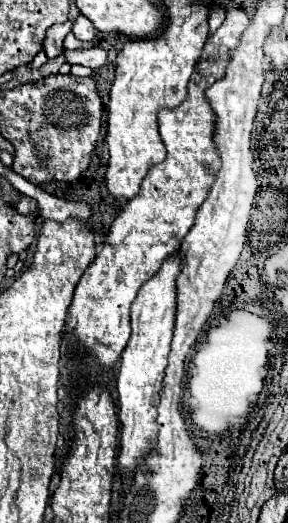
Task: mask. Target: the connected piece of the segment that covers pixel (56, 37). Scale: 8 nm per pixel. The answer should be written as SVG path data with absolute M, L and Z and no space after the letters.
M66 21L66 23L56 23L54 27L50 27L46 31L46 39L44 39L44 51L48 55L48 59L52 57L58 57L60 51L64 49L62 43L64 43L64 37L70 33L70 27L72 27L72 21Z

